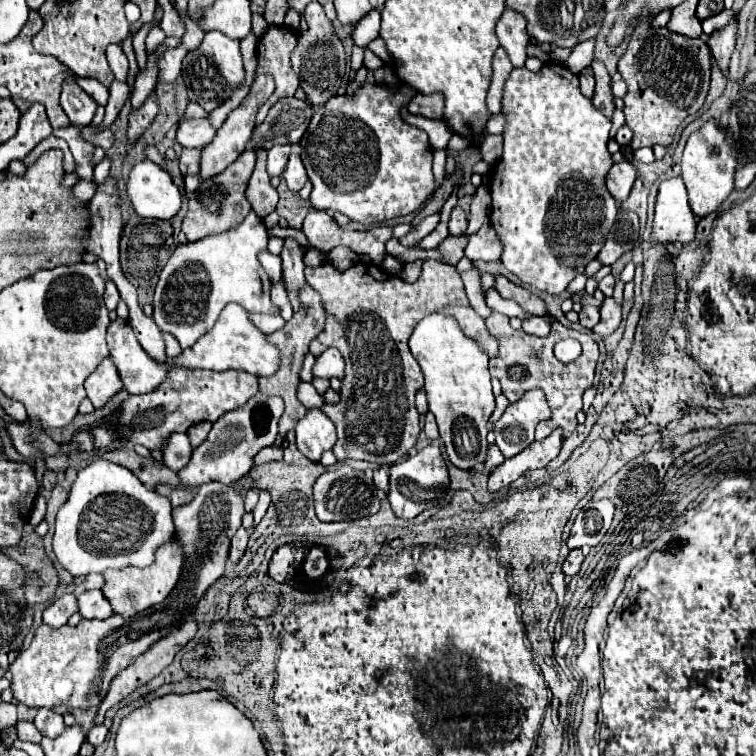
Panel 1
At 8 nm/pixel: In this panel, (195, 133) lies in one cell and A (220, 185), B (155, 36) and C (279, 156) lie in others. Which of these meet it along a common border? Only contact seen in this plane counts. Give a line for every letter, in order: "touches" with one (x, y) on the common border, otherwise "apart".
A: apart
B: apart
C: apart

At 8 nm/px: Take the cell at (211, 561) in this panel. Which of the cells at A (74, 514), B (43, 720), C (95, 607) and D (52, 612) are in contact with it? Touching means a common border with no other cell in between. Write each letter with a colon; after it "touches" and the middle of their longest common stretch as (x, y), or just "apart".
A: touches (173, 522)
B: touches (50, 711)
C: touches (97, 618)
D: touches (53, 626)

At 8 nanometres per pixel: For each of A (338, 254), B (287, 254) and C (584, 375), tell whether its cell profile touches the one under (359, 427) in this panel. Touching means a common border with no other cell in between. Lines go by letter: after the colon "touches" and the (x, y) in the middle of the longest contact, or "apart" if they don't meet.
A: touches (339, 268)
B: touches (304, 275)
C: touches (493, 337)

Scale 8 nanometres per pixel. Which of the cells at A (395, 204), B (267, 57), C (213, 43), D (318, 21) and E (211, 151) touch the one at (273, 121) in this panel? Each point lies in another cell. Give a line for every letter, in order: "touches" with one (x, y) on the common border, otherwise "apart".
A: touches (308, 126)
B: touches (271, 106)
C: apart
D: touches (310, 102)
E: touches (251, 136)

